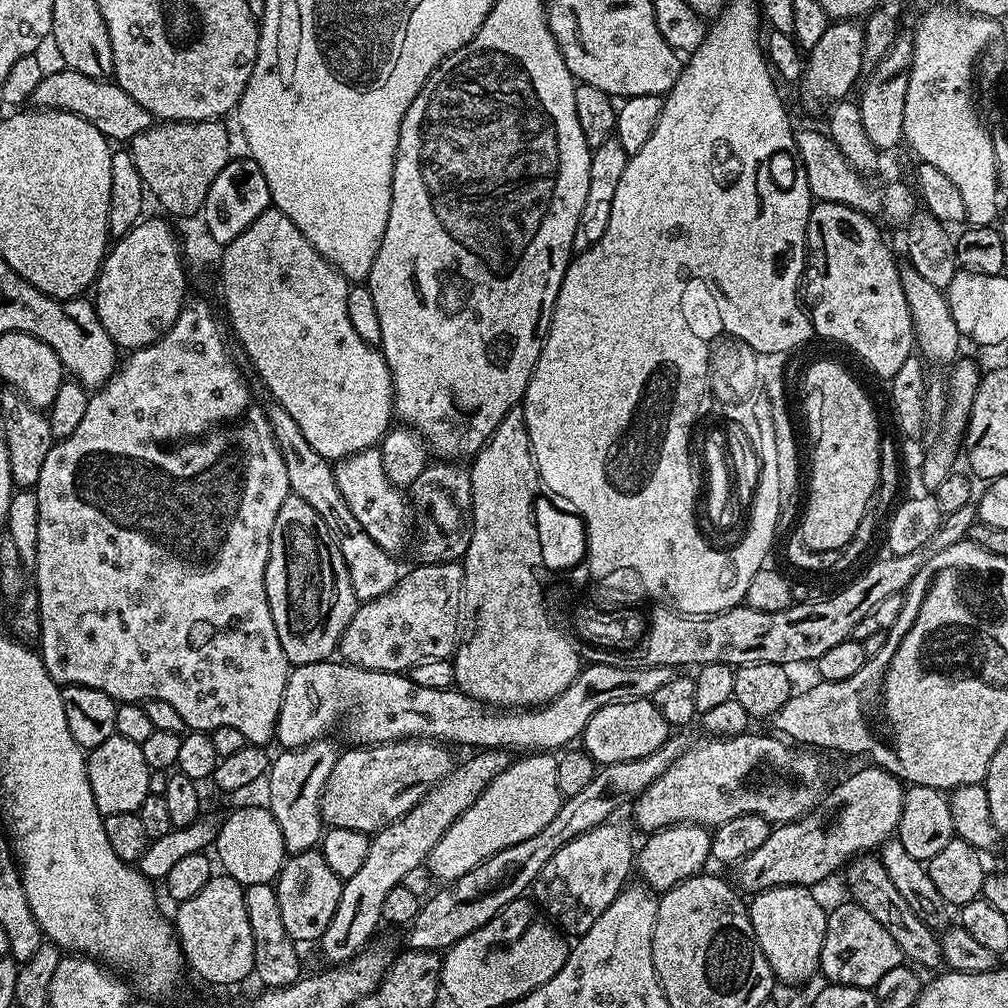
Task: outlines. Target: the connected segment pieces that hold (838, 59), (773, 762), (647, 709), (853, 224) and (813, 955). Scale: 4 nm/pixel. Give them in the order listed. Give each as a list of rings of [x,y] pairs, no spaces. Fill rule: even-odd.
[[[850,20],[829,23],[826,34],[807,53],[804,75],[798,81],[800,96],[804,99],[804,108],[808,112],[820,112],[837,101],[845,99],[852,87],[857,87],[862,73],[862,50],[864,49],[864,30],[859,23]]]
[[[745,734],[742,736],[712,738],[707,741],[709,744],[700,744],[697,748],[689,747],[685,750],[661,776],[654,778],[654,782],[650,782],[650,786],[646,786],[646,790],[640,796],[636,797],[631,808],[633,807],[632,816],[636,819],[637,826],[645,828],[645,833],[651,834],[653,832],[659,832],[662,828],[668,828],[671,824],[702,824],[705,826],[715,826],[722,822],[730,822],[730,818],[738,818],[738,814],[758,814],[770,822],[781,825],[798,820],[800,817],[805,816],[805,814],[812,811],[813,808],[817,807],[817,805],[821,803],[822,797],[826,792],[826,787],[824,788],[824,768],[820,765],[819,758],[816,757],[819,755],[817,755],[815,751],[809,750],[807,747],[793,746],[791,743],[777,738],[775,735],[772,735],[773,737],[752,735],[753,734]]]
[[[651,699],[619,700],[610,706],[602,706],[602,710],[598,710],[598,714],[594,714],[590,722],[586,722],[582,750],[597,765],[603,766],[619,760],[646,758],[646,754],[654,754],[654,750],[658,750],[658,746],[669,739],[670,726]]]
[[[813,203],[808,219],[807,263],[802,277],[802,296],[810,309],[815,335],[820,338],[825,336],[836,344],[845,344],[854,355],[864,359],[865,366],[874,375],[888,382],[913,356],[914,339],[911,312],[906,295],[902,292],[902,282],[899,281],[898,260],[892,257],[880,233],[881,225],[876,223],[873,217],[851,208],[849,204]]]
[[[787,884],[757,892],[747,901],[754,938],[758,938],[758,946],[762,946],[762,954],[766,954],[766,962],[770,962],[770,970],[779,983],[804,984],[820,972],[828,912],[812,892],[815,891],[808,886]]]

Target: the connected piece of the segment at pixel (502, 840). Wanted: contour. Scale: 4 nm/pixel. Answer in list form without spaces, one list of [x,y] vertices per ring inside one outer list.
[[[524,754],[521,760],[513,759],[508,769],[438,838],[438,846],[428,855],[426,868],[433,877],[441,876],[444,882],[457,880],[462,874],[474,870],[486,858],[498,854],[514,842],[534,838],[554,814],[558,814],[562,797],[558,790],[557,757],[552,754]]]

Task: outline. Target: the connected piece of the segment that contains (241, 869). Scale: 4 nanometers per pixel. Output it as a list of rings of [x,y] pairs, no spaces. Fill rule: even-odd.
[[[256,804],[234,809],[228,817],[219,821],[214,856],[219,867],[220,864],[224,867],[221,868],[223,875],[234,878],[240,884],[272,884],[286,859],[282,830],[278,830],[274,814],[266,806],[260,805],[259,808]]]

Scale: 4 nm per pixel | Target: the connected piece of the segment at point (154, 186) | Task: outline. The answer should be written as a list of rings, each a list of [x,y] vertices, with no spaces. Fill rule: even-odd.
[[[223,119],[156,122],[130,142],[134,166],[138,166],[138,174],[142,174],[145,189],[150,193],[151,199],[153,196],[169,212],[169,217],[192,216],[195,212],[197,215],[203,209],[211,183],[233,155],[232,144],[228,141],[228,128],[224,123]]]

